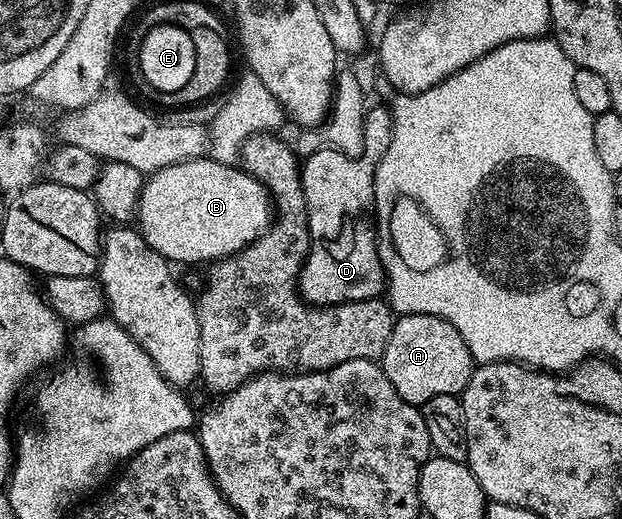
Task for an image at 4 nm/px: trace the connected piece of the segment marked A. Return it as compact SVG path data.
M431 314L401 315L394 323L392 336L388 336L388 348L384 348L380 365L392 380L392 388L419 408L432 396L461 395L476 369L464 336L448 320Z

